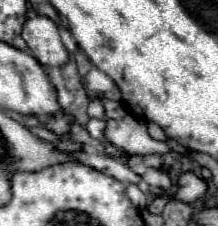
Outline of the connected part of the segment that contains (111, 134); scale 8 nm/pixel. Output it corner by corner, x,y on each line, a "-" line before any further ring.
127,115
119,121
109,119
105,127
105,141
109,141
127,155
165,155
169,151
167,143
155,141
147,133
147,123
135,115

